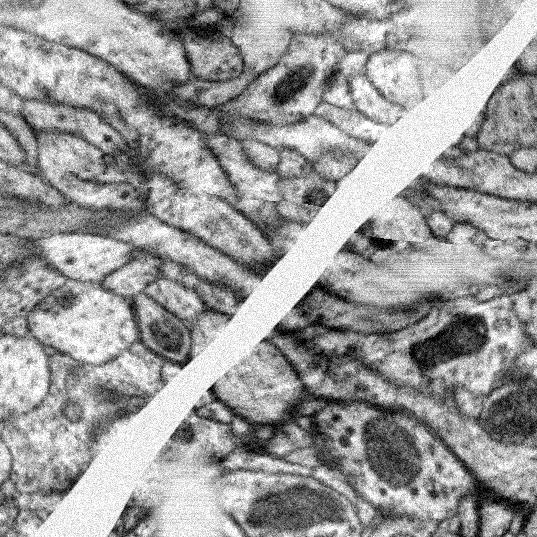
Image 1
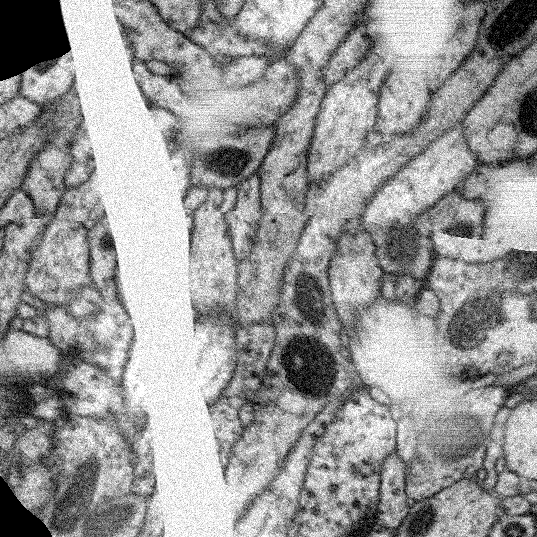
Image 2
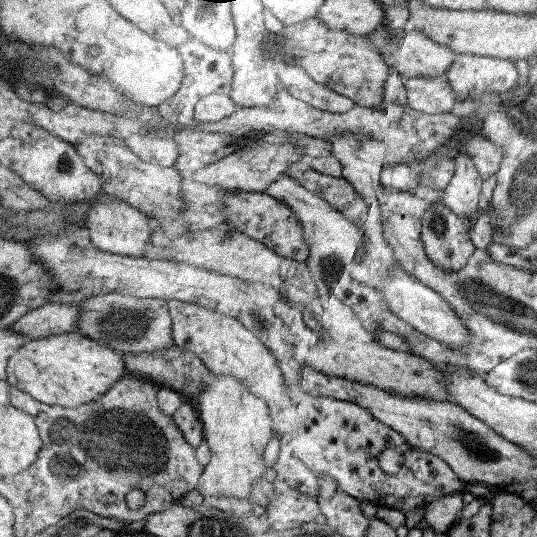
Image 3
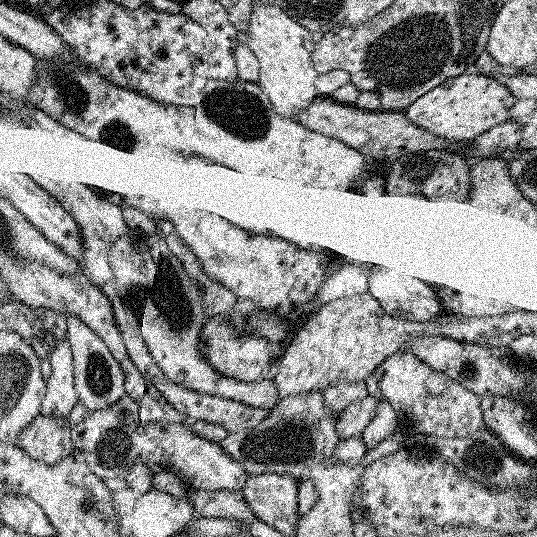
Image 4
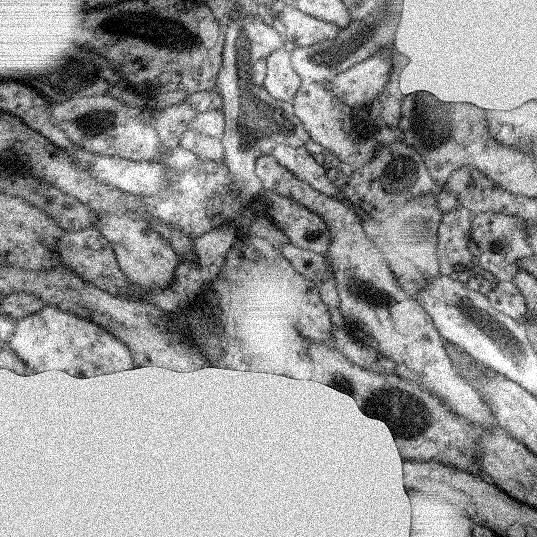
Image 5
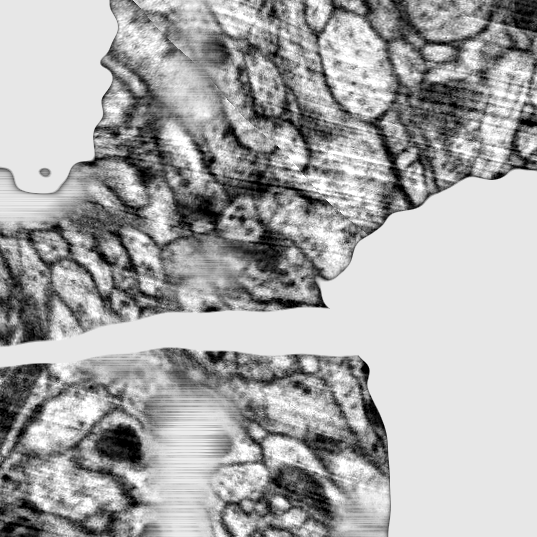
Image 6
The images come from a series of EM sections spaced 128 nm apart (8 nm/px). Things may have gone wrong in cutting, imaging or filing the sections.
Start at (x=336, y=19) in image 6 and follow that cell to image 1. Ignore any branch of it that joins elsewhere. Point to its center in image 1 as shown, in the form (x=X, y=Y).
(x=81, y=318)

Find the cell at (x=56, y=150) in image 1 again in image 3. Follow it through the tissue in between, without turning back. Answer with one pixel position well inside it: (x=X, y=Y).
(x=120, y=228)

